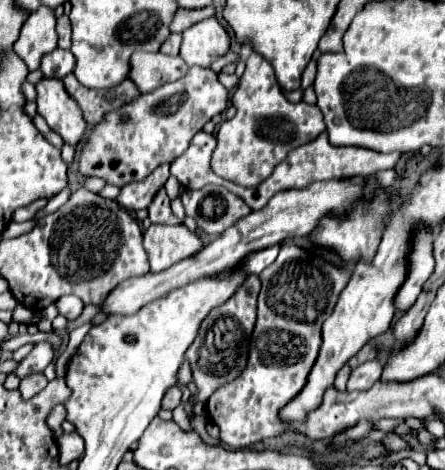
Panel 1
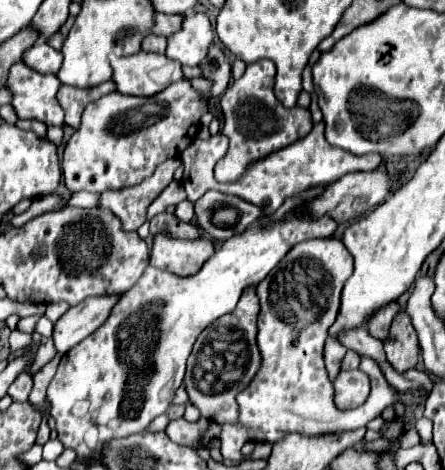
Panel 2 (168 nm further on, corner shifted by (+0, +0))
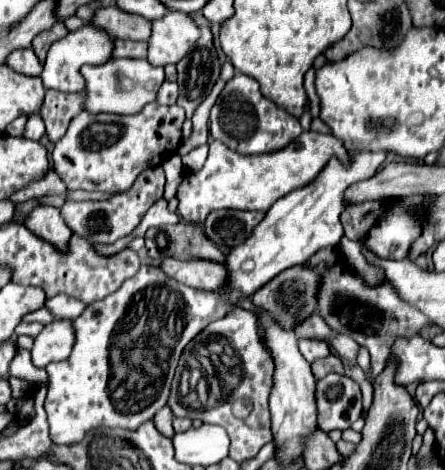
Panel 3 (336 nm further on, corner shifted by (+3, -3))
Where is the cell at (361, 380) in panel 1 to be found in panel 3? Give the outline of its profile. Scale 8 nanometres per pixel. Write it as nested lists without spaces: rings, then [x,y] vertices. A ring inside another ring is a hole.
[[[329,373],[315,385],[317,423],[329,433],[333,429],[349,429],[361,417],[361,389],[359,385],[337,373]]]

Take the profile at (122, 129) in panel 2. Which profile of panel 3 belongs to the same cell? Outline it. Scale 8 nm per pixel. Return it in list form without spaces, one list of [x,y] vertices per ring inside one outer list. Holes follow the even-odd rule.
[[[149,103],[139,115],[87,115],[79,113],[67,133],[55,143],[51,153],[53,169],[63,179],[69,191],[109,191],[123,193],[131,189],[137,175],[149,167],[161,165],[175,155],[181,143],[183,109],[177,105],[163,107]]]

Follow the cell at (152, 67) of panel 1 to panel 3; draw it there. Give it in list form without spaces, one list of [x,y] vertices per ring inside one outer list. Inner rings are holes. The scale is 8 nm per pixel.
[[[109,59],[103,65],[83,65],[81,75],[85,79],[83,111],[87,113],[115,113],[135,115],[147,103],[155,101],[155,93],[165,81],[163,67],[151,67],[147,59]]]

